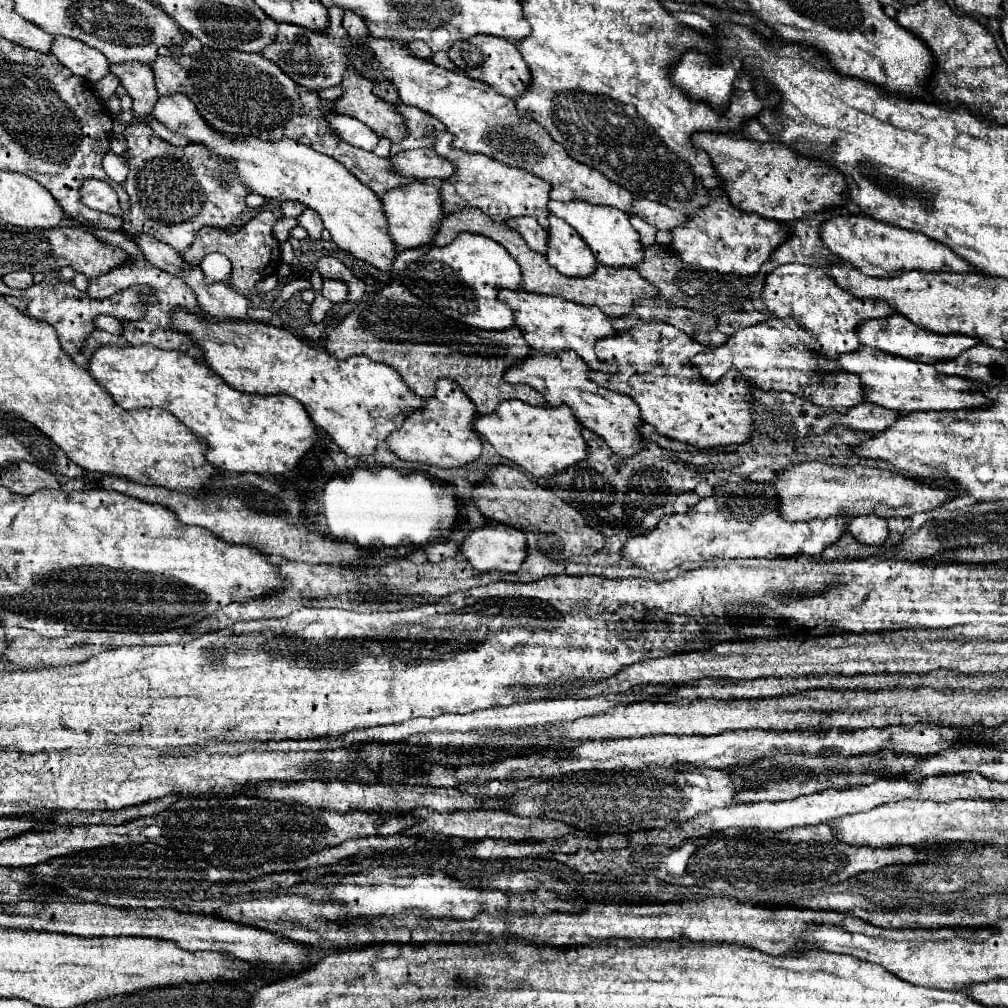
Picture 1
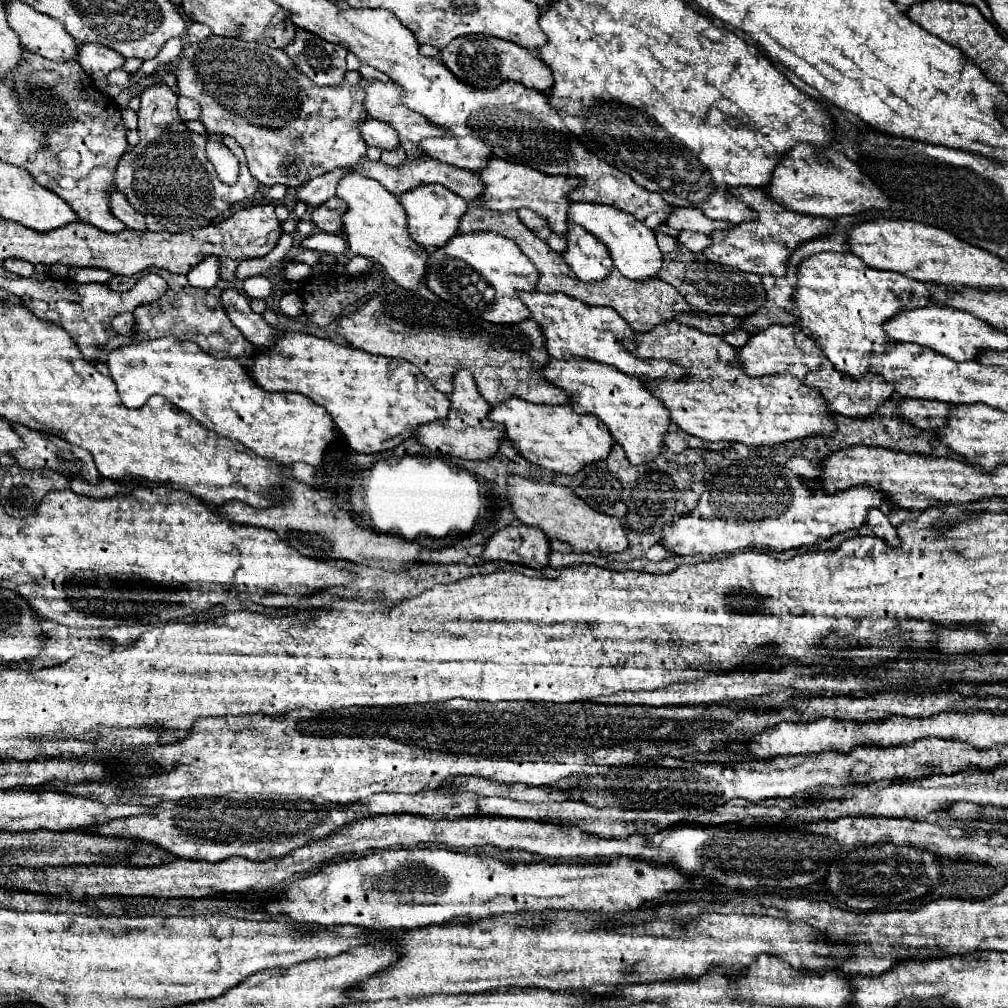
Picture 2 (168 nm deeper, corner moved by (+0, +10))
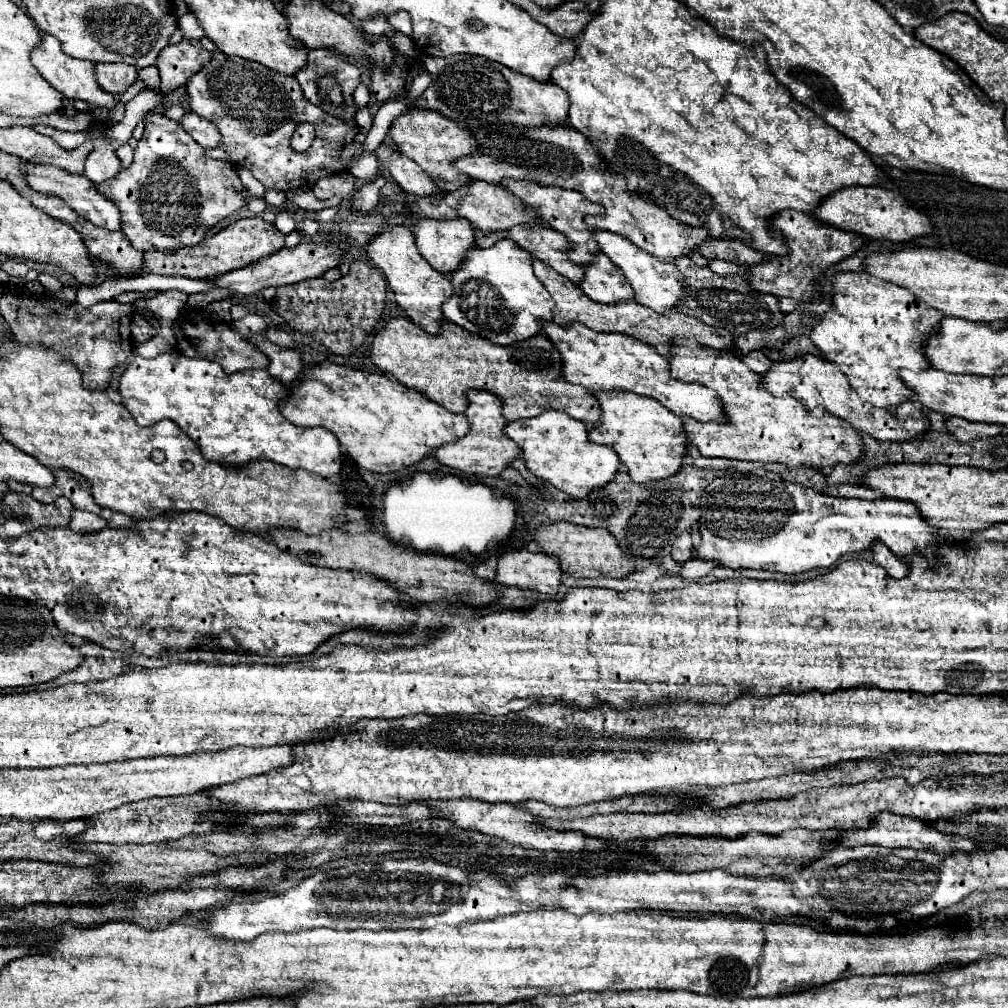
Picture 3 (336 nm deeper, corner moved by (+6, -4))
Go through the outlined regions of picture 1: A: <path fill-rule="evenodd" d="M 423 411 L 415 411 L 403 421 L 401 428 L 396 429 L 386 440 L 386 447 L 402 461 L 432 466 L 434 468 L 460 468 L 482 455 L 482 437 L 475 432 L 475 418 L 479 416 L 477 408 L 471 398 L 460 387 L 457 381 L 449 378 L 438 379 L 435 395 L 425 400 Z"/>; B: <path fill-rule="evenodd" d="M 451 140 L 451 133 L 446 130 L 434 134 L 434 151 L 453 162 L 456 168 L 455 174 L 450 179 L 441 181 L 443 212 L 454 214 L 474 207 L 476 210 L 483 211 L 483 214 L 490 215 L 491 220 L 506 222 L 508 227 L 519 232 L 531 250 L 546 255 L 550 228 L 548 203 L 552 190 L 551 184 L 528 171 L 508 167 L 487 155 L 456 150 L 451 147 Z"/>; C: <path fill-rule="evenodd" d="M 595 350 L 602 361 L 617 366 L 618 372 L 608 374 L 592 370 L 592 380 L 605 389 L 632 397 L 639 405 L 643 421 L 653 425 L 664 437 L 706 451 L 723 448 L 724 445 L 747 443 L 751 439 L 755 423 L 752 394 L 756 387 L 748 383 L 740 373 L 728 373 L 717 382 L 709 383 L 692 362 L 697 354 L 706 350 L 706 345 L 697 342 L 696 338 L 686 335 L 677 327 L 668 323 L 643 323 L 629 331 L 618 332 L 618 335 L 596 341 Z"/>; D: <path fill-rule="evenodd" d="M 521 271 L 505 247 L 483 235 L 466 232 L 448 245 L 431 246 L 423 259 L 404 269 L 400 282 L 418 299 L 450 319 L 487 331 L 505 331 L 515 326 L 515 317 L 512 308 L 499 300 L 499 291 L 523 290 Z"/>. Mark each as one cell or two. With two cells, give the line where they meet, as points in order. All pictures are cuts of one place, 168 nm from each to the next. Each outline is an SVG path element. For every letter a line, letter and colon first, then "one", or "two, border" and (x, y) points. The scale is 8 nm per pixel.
A: one
B: two, border (506, 222), (514, 216), (529, 215), (547, 231)
C: one
D: one

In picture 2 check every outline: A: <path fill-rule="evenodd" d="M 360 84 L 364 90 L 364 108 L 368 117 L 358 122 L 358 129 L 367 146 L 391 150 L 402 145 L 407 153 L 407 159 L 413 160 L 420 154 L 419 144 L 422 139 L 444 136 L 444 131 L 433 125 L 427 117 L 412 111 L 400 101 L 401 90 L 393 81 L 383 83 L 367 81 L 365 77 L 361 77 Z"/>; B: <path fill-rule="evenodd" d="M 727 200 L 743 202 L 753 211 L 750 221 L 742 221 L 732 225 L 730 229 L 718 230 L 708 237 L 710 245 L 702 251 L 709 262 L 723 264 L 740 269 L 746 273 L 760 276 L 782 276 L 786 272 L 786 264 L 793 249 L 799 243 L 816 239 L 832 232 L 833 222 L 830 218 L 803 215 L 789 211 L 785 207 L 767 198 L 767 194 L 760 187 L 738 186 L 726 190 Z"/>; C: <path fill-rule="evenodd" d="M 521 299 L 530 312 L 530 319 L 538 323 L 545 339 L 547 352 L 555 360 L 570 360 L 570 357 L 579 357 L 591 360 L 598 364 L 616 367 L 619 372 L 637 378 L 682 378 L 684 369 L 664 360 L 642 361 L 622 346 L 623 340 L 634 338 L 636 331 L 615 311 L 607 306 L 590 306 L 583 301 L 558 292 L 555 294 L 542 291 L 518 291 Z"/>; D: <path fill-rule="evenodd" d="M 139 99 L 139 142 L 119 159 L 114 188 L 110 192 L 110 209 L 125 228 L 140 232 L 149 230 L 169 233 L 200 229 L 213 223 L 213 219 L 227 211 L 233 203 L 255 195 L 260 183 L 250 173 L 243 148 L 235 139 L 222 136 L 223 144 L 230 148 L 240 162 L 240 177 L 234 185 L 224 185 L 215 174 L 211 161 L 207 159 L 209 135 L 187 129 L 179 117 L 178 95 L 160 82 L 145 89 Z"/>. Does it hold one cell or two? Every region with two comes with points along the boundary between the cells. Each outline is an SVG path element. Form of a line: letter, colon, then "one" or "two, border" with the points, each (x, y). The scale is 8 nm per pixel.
A: two, border (368, 117), (384, 121), (396, 133), (401, 144)
B: one
C: one
D: two, border (114, 188), (142, 215), (147, 230)

